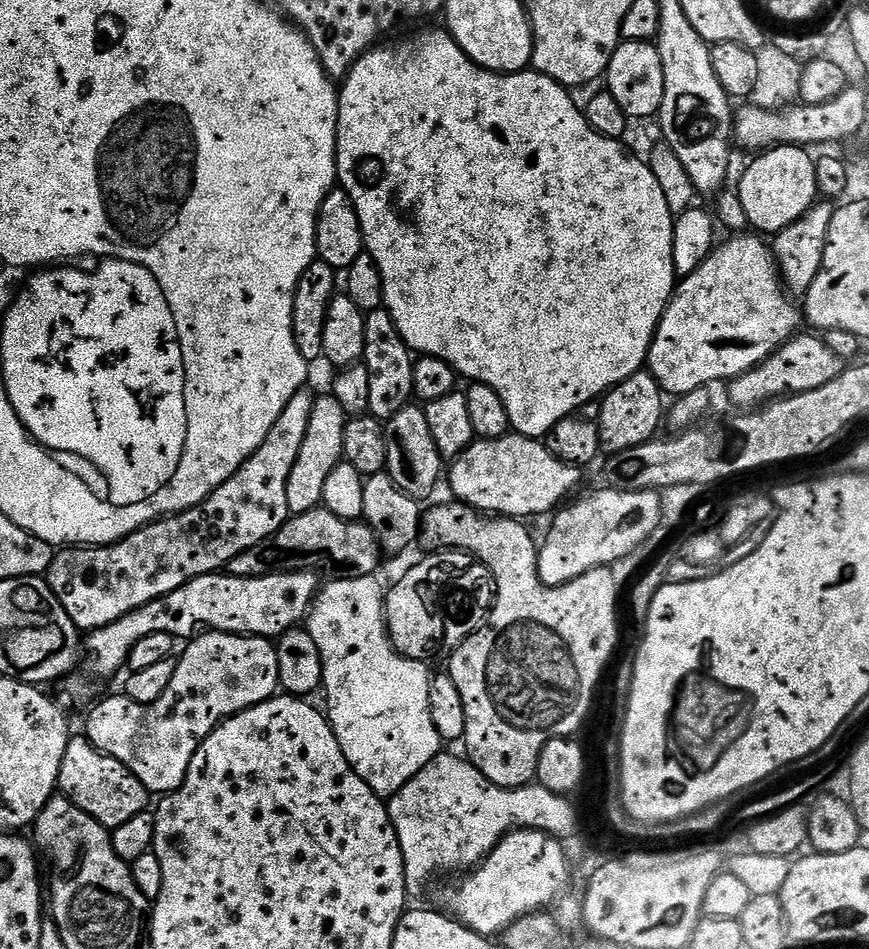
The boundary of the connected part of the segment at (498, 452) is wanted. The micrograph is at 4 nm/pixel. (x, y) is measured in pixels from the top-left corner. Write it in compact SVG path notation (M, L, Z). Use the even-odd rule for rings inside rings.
M509 434L497 440L473 439L472 445L461 456L451 461L450 468L452 473L449 476L447 473L446 484L448 480L453 494L456 495L453 497L459 503L468 504L478 512L509 518L544 515L547 517L569 499L567 496L575 490L581 472L577 465L562 462L539 439L519 434Z

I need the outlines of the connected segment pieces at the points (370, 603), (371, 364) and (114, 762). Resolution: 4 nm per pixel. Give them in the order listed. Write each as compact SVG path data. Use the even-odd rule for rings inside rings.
M375 575L362 578L332 578L328 585L316 593L312 607L306 617L306 630L322 654L322 696L328 699L326 715L328 725L334 730L346 754L346 762L381 798L390 798L418 770L422 770L435 756L441 755L442 741L438 730L434 730L434 720L430 718L430 682L428 664L422 660L411 660L397 652L388 639L388 625L384 618L385 589L380 589Z
M381 306L365 315L366 346L363 363L370 374L370 406L368 412L381 422L387 422L398 410L409 407L413 399L414 366L416 360L408 343L400 337L400 331L392 321L388 309Z
M73 735L66 746L66 752L62 754L62 766L60 767L59 791L78 810L90 814L109 830L122 826L134 814L145 811L149 807L150 793L138 778L118 758L98 750L88 741L87 735Z

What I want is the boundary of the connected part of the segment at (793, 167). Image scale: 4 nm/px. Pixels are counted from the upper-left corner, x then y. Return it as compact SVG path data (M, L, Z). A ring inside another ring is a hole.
M777 146L761 151L740 176L738 193L749 225L757 233L775 234L798 222L817 203L813 153L800 146Z

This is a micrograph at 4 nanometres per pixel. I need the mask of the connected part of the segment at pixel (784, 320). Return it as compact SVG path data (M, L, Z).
M736 234L728 240L724 245L713 247L711 254L704 259L702 266L698 266L698 270L694 270L690 275L683 277L676 285L676 291L672 293L672 301L668 303L667 310L662 314L659 326L656 327L656 333L652 339L652 345L648 351L648 359L646 361L646 371L653 376L658 382L660 391L672 398L679 398L690 394L690 390L698 390L699 388L708 388L712 386L715 380L724 380L723 382L731 382L736 377L749 372L751 368L756 368L765 358L772 355L777 348L782 347L793 336L797 335L799 324L802 324L802 312L799 307L796 308L791 304L789 293L782 287L781 277L778 275L778 269L774 261L774 257L770 251L769 245L764 244L759 235Z

